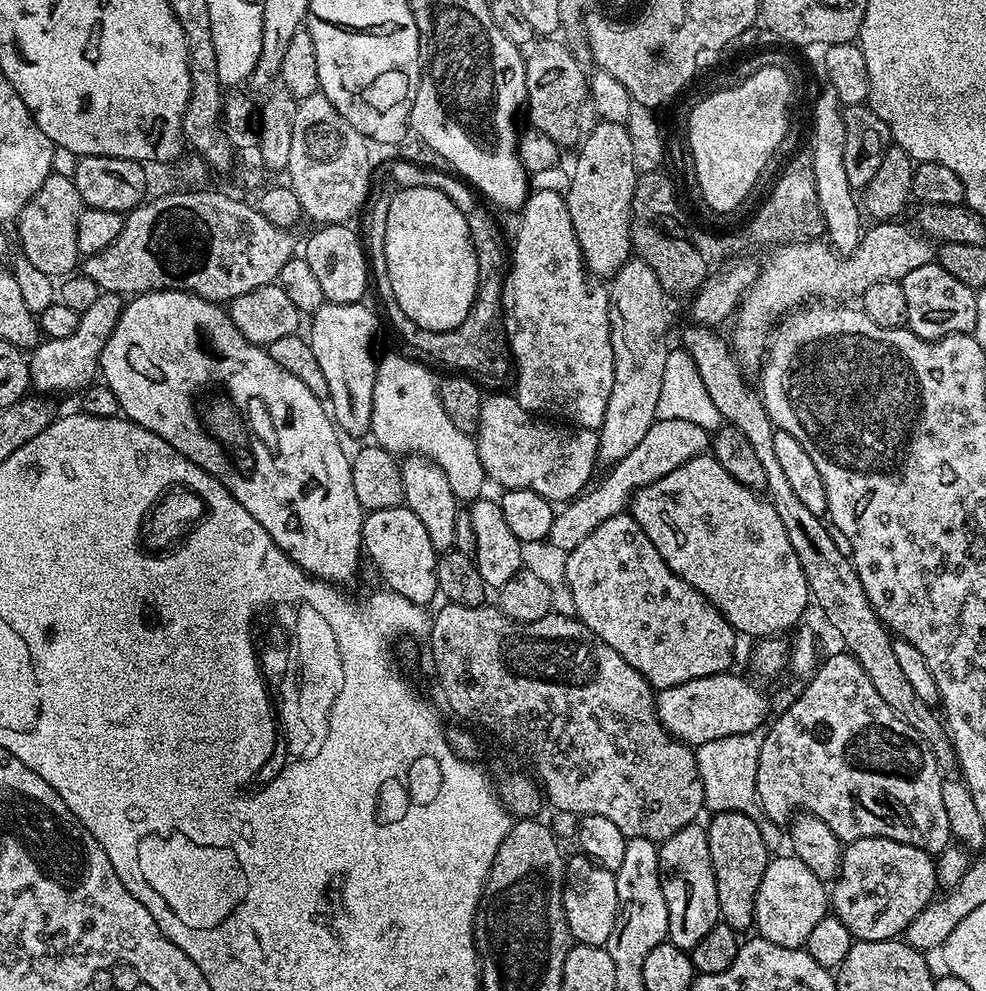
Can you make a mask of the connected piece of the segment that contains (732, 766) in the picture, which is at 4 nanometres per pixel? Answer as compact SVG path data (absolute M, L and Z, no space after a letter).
M759 733L727 735L697 747L696 761L702 778L705 809L711 813L738 812L751 815L757 811L757 772L762 738Z

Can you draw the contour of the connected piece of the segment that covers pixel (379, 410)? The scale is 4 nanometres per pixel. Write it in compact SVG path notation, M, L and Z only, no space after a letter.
M396 352L379 357L374 382L371 439L397 457L408 458L415 454L437 464L450 478L457 501L479 500L485 495L486 477L475 439L450 422L450 414L446 414L440 401L437 377L432 377L427 363L416 360L399 356Z

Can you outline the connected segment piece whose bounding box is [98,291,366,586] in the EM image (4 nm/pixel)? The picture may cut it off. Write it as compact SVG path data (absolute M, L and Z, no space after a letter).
M143 292L140 296L131 297L125 303L122 314L118 318L118 326L114 326L114 334L110 334L110 338L102 350L99 375L102 377L103 383L108 384L110 390L114 390L114 395L118 397L120 403L120 411L127 419L158 434L158 438L170 442L170 446L174 446L174 450L178 454L182 454L190 462L194 462L202 470L206 470L206 474L210 474L218 482L222 482L222 486L226 486L230 495L238 502L242 502L242 506L246 506L246 510L250 514L254 514L254 518L258 518L258 522L268 531L272 541L302 571L309 572L310 575L316 576L320 580L326 580L330 584L344 586L344 583L360 568L360 556L362 560L364 542L362 526L366 511L359 504L354 492L352 461L349 453L344 453L344 448L340 445L341 433L338 431L325 401L314 398L314 394L310 394L310 389L306 387L306 382L302 382L302 378L290 374L290 370L282 370L282 366L278 366L278 362L274 362L274 358L270 358L267 347L251 344L249 340L244 340L240 331L234 326L231 315L225 309L223 312L220 308L223 307L219 303L204 300L201 296L195 296L189 292Z

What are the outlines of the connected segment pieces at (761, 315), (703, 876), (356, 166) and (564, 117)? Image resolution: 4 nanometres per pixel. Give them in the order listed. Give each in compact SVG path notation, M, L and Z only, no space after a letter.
M873 223L873 228L861 235L855 252L849 256L820 240L779 245L773 251L776 253L765 262L764 268L762 264L752 287L744 293L734 320L736 329L730 335L730 347L745 373L752 374L756 367L757 371L765 363L772 329L781 318L805 302L813 298L823 298L828 302L852 302L863 296L866 286L874 286L874 282L902 281L910 270L933 263L933 241L915 227L907 228L900 223Z
M699 823L687 824L678 834L659 845L660 881L669 914L667 939L674 946L690 950L721 919L714 866L710 860L707 834Z
M317 90L301 99L294 114L294 139L290 142L287 183L298 194L301 213L317 225L348 224L364 204L372 184L372 152L367 136L354 130L338 110Z
M556 38L537 39L524 56L527 123L546 134L546 138L550 138L557 148L575 149L582 140L580 107L585 107L588 99L588 76L585 67L575 60L565 41L552 39Z

